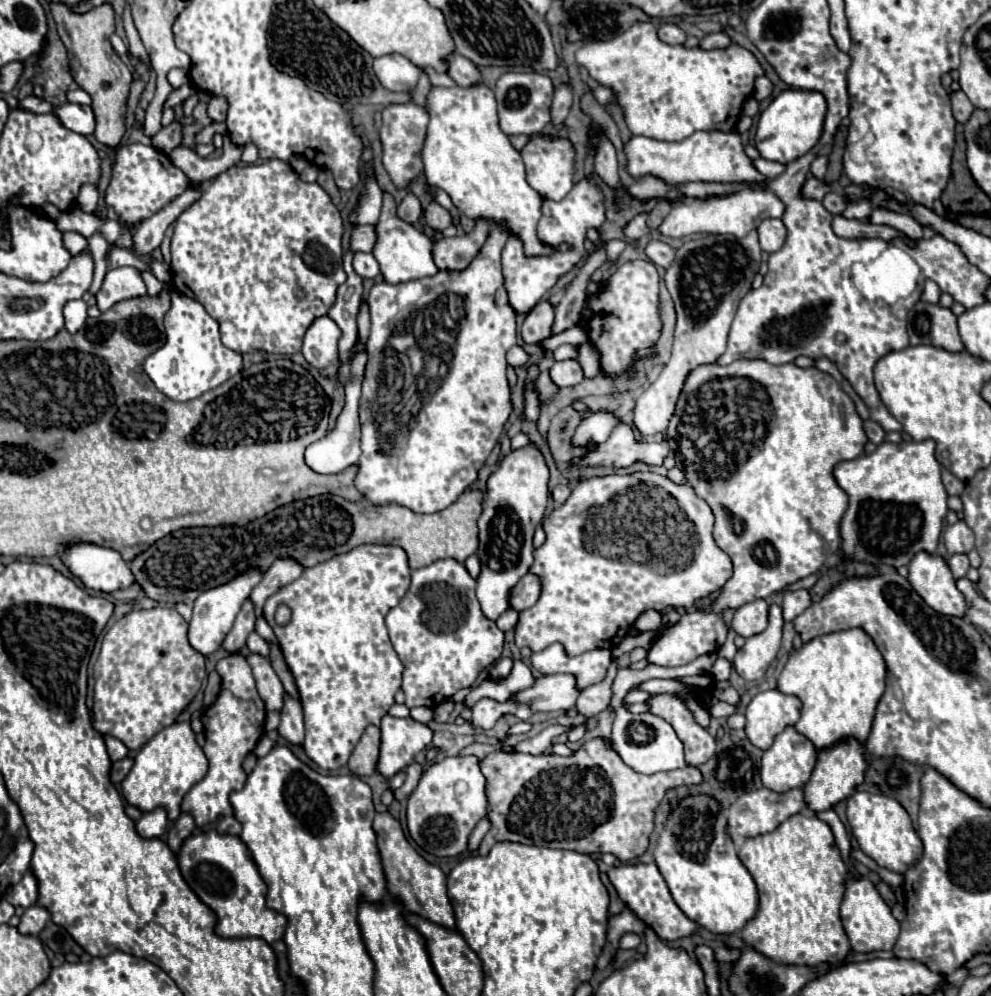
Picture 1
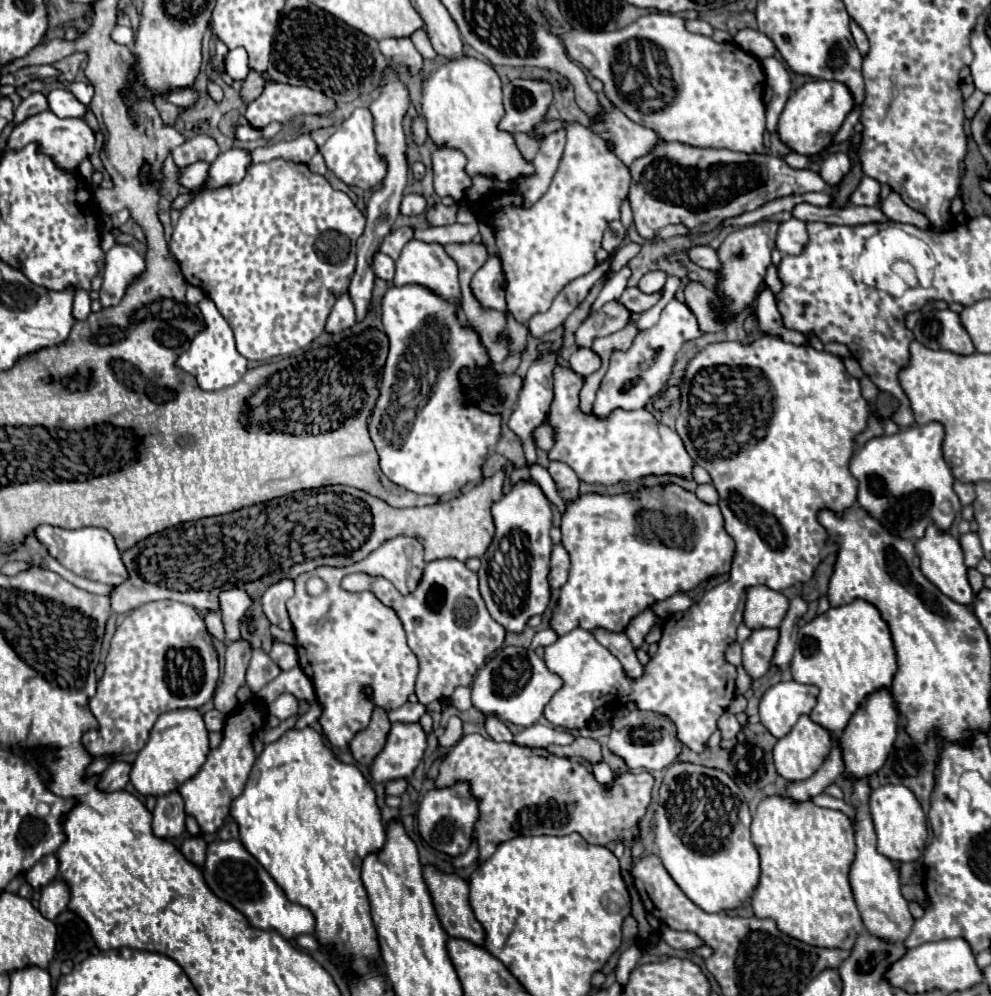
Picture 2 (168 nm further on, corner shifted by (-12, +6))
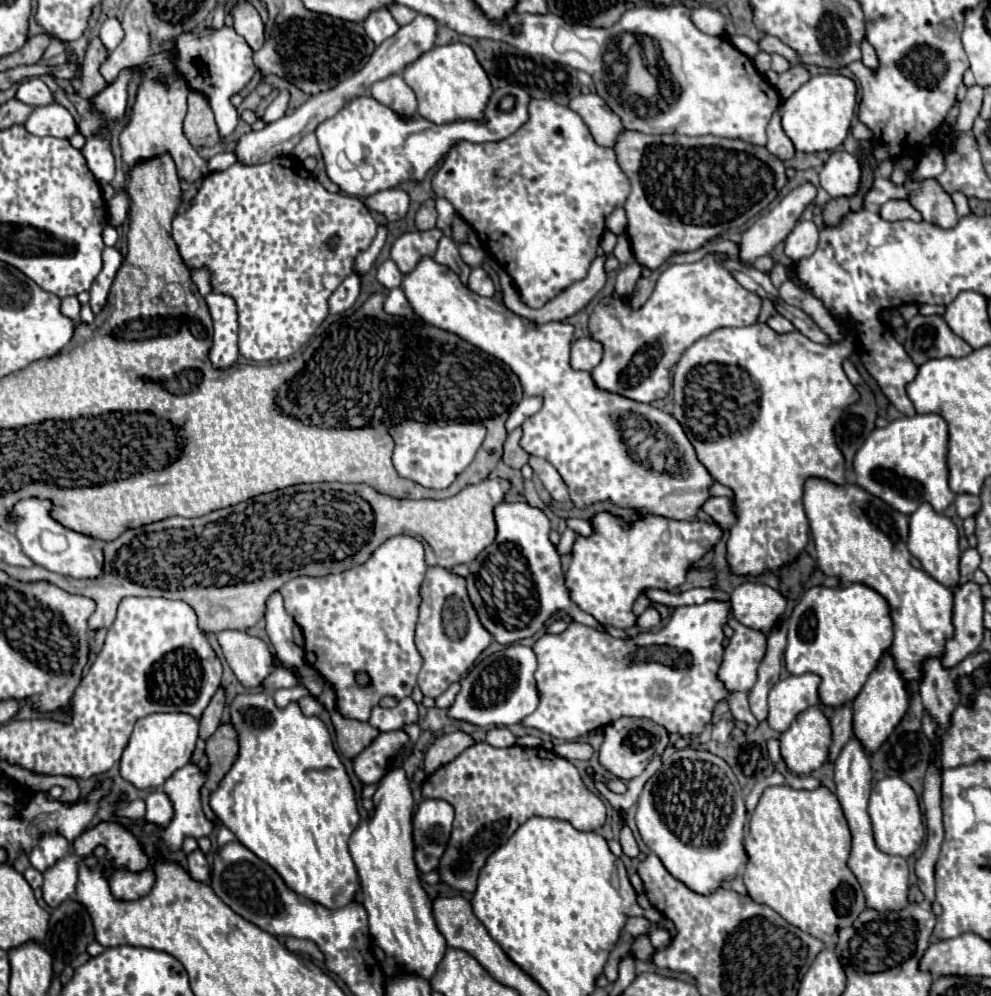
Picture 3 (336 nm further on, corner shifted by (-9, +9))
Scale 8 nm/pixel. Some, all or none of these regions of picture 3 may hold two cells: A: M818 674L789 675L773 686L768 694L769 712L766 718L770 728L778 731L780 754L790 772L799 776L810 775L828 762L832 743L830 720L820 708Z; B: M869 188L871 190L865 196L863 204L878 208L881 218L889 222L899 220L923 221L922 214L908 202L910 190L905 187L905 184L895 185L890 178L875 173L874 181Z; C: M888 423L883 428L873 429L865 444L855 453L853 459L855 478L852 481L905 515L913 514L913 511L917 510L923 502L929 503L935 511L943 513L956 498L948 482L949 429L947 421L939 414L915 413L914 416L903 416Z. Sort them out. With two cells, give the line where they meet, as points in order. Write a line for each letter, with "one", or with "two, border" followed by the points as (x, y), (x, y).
A: two, border (819, 705), (811, 705), (801, 711), (788, 727), (780, 733)
B: two, border (907, 201), (905, 199), (889, 199), (878, 208)
C: one

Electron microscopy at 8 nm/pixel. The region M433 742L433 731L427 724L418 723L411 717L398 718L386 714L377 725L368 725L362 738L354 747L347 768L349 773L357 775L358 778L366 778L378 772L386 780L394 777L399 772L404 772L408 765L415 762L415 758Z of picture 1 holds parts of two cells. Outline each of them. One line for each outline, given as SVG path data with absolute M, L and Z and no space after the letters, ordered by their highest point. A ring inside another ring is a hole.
M386 714L379 728L381 745L376 771L386 780L404 772L433 742L433 731L427 724L418 723L409 716L398 718Z
M368 725L362 738L354 747L347 768L349 773L357 775L358 778L366 778L376 773L376 764L381 745L381 731L377 725Z

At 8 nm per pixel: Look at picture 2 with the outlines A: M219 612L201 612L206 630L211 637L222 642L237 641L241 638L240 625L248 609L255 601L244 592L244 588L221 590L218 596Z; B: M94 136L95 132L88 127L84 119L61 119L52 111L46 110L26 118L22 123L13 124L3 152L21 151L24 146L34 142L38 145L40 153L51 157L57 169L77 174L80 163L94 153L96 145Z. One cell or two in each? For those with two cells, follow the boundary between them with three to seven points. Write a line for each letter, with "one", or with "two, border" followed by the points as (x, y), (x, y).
A: two, border (219, 612), (222, 626), (225, 640)
B: one

